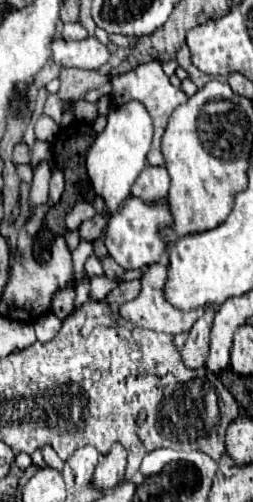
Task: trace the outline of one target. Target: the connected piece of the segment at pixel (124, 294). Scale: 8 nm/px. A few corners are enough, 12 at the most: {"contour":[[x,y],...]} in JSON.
{"contour":[[139,280],[121,282],[103,302],[123,304],[141,290]]}

